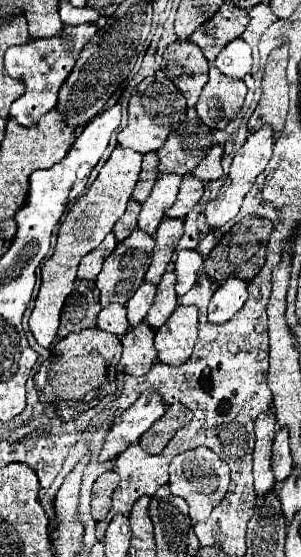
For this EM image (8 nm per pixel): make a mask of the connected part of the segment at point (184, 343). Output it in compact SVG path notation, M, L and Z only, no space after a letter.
M179 306L169 320L155 330L157 362L181 366L189 360L197 340L197 310L195 306Z

